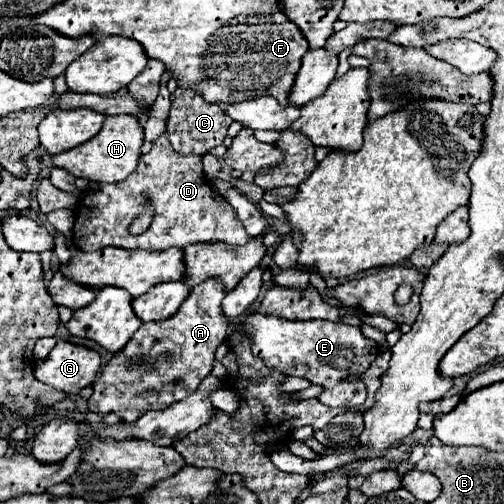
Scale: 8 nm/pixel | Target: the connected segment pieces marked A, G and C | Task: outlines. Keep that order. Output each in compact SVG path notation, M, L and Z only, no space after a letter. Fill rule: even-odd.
M208 279L190 291L190 295L186 297L186 301L182 303L182 307L178 309L176 315L172 315L166 321L142 323L142 327L132 335L128 345L124 349L120 349L118 353L114 353L114 357L102 369L98 381L94 383L94 393L88 399L90 411L98 413L102 417L108 413L116 413L122 421L134 423L136 419L140 419L138 415L144 411L166 409L174 401L180 401L180 399L192 395L198 389L198 385L202 383L202 379L206 375L210 375L212 365L214 365L214 353L228 337L228 325L224 321L222 307L220 307L224 295L226 293L224 293L222 283L218 279ZM166 353L170 355L168 359L164 359Z
M58 341L48 359L36 365L34 377L58 391L78 395L84 387L94 383L100 365L102 361L96 351L68 341Z
M178 87L174 91L172 109L170 109L170 115L166 119L166 127L168 127L170 143L178 153L182 153L182 155L206 155L216 145L222 145L230 123L232 123L232 119L228 119L228 115L222 111L220 105L206 103L202 99L202 95L198 95L196 91L184 89L184 87Z

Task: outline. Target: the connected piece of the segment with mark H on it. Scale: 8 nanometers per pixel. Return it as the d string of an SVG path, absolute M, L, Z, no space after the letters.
M114 115L114 117L106 117L100 133L94 139L82 143L80 147L74 147L72 151L54 155L52 163L54 167L66 169L74 177L82 177L98 183L116 183L126 179L136 169L142 143L144 143L144 129L138 123L138 119L132 115Z

